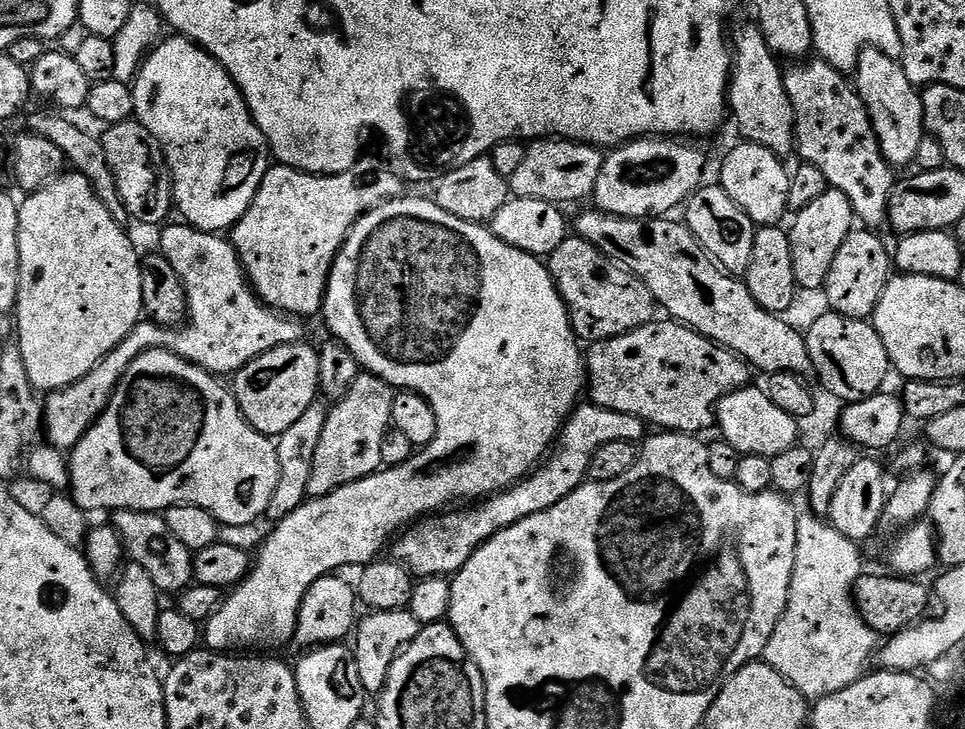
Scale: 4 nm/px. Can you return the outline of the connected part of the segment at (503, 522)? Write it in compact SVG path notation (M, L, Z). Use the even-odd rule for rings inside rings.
M591 402L581 403L572 411L568 421L560 429L556 443L552 445L546 459L531 476L526 476L519 484L505 488L503 492L497 492L496 495L471 506L433 514L401 531L395 541L395 544L397 543L395 559L416 578L451 577L471 558L474 550L481 548L496 532L509 528L522 518L530 518L530 514L538 514L562 502L562 498L566 498L575 488L585 483L590 458L594 458L594 450L598 450L598 446L606 446L606 442L636 444L643 441L645 436L646 425L637 416L600 408ZM460 510L461 512L456 512Z

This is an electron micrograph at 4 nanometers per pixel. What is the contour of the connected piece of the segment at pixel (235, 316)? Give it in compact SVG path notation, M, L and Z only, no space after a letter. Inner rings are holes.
M183 222L171 224L169 223L163 229L165 232L160 236L158 252L159 255L168 259L170 266L174 266L174 270L178 270L178 278L182 278L184 289L188 291L186 322L175 328L162 328L159 324L151 322L136 324L134 330L130 330L130 334L126 334L126 338L122 338L122 342L118 342L118 346L114 346L114 350L110 350L110 354L106 354L106 358L102 358L102 362L98 362L98 366L94 366L94 370L90 370L90 374L78 378L78 382L62 388L58 392L47 393L42 404L42 432L46 440L48 436L47 443L51 447L61 450L76 448L78 442L82 442L82 438L106 410L106 406L110 402L118 382L122 382L130 362L134 362L134 358L138 358L150 350L164 348L167 352L173 352L175 356L181 356L183 360L188 360L191 364L197 364L199 368L204 368L217 377L224 378L227 372L229 374L239 372L255 356L260 356L263 352L269 352L278 346L298 344L305 339L304 328L300 325L303 323L299 319L281 314L275 308L267 307L264 301L252 291L252 285L249 284L244 268L240 265L240 259L231 239L214 232L203 232Z

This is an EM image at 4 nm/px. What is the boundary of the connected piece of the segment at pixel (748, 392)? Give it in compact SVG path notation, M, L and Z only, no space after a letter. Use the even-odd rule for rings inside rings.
M758 386L737 388L735 392L723 396L716 407L715 427L720 428L719 435L730 446L734 446L734 450L741 456L767 456L771 458L797 447L798 444L798 440L796 440L798 422L796 419L790 414L786 414L786 410L778 410L778 406L774 406L774 402L770 402L770 398L766 398L766 394L762 394L762 390Z

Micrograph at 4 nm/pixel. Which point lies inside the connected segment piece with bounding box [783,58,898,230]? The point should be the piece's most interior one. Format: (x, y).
(833, 131)

